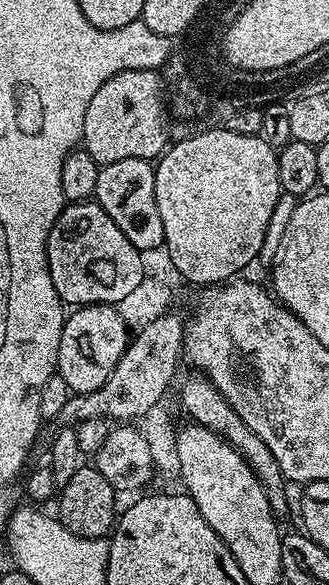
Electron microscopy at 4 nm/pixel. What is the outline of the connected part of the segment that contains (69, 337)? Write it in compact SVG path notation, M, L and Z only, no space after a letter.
M86 305L67 314L56 352L56 372L66 379L73 394L98 391L110 379L118 359L128 350L130 332L116 305Z

